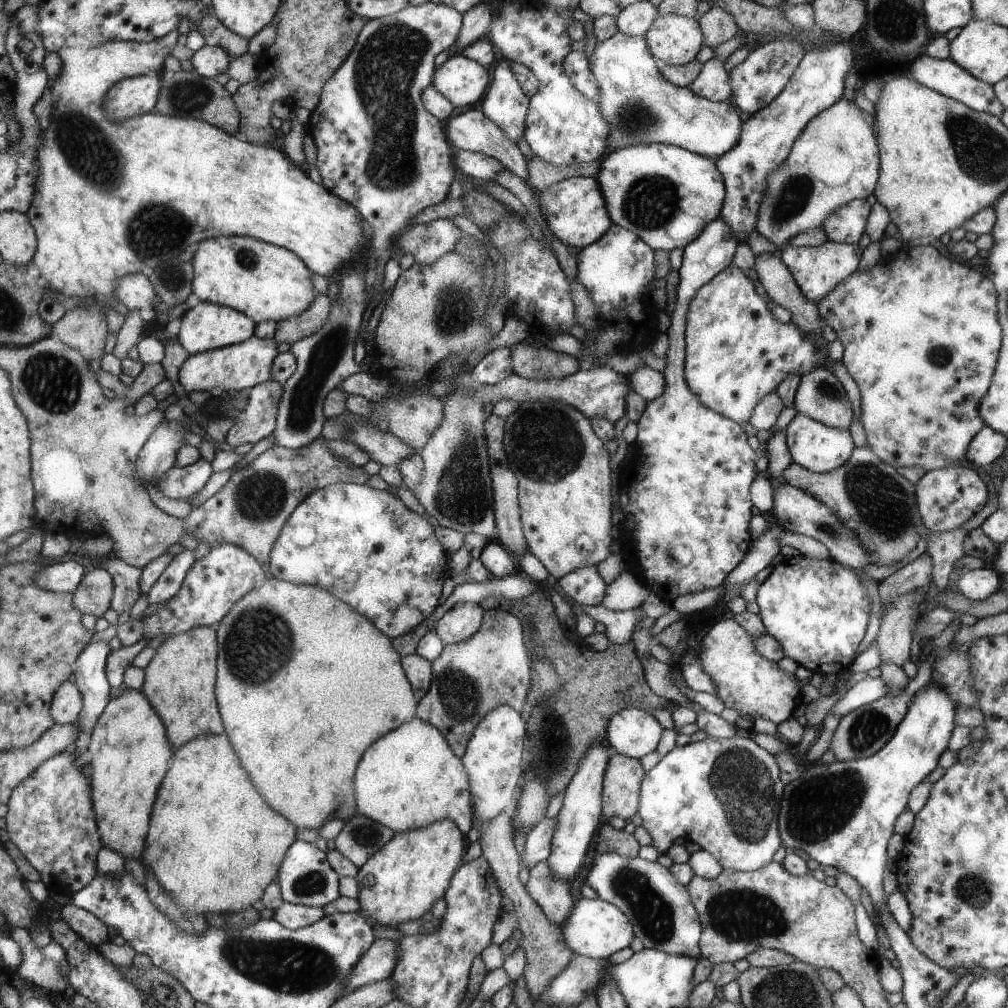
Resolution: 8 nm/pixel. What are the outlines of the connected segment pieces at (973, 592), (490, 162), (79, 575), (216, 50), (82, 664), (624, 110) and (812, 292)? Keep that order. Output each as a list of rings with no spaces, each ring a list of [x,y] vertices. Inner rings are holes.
[[[991,566],[981,569],[964,570],[955,581],[955,590],[965,598],[981,601],[1000,589],[1002,578]]]
[[[453,150],[455,152],[455,166],[457,171],[471,179],[488,182],[494,180],[499,170],[503,170],[502,165],[491,157],[477,152]]]
[[[63,560],[42,567],[35,574],[35,586],[49,592],[75,593],[87,570],[77,560]]]
[[[204,45],[196,52],[193,52],[189,62],[191,62],[193,68],[192,71],[197,76],[215,78],[226,72],[227,66],[231,61],[223,48]]]
[[[93,642],[76,662],[75,684],[83,694],[83,710],[73,726],[79,734],[95,730],[99,718],[111,702],[111,684],[107,677],[107,664],[112,654],[109,642]]]
[[[616,31],[607,40],[593,45],[587,62],[589,72],[601,88],[598,108],[605,116],[605,122],[609,122],[608,147],[621,149],[635,144],[662,143],[712,158],[721,157],[740,141],[744,123],[739,119],[739,110],[729,101],[711,102],[693,94],[687,87],[680,88],[663,80],[656,68],[658,62],[652,57],[643,36],[627,36]]]
[[[828,240],[817,248],[787,245],[777,255],[781,262],[788,267],[797,286],[800,287],[801,294],[804,294],[809,302],[817,304],[817,302],[821,302],[821,298],[825,298],[825,294],[829,294],[837,284],[845,282],[849,278],[849,274],[853,274],[857,270],[861,248],[857,244],[836,243]]]

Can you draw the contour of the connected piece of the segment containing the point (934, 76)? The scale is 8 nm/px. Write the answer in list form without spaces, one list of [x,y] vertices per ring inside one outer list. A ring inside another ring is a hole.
[[[923,54],[911,62],[908,70],[913,74],[913,79],[923,86],[937,91],[939,94],[965,103],[965,106],[968,106],[971,110],[985,112],[985,114],[997,116],[997,118],[1001,120],[1001,112],[1003,112],[1005,108],[994,94],[992,85],[974,78],[968,71],[965,71],[963,67],[957,66],[955,62],[952,62],[951,59],[945,58],[945,60],[937,60]]]

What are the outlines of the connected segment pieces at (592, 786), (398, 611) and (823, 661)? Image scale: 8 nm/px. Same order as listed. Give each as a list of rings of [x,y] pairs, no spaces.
[[[591,744],[589,750],[585,752],[585,756],[581,758],[577,772],[573,774],[573,778],[563,794],[563,805],[555,818],[555,828],[551,834],[549,857],[545,860],[551,876],[559,878],[561,882],[573,880],[589,848],[591,837],[603,821],[600,806],[601,784],[611,752],[612,749],[609,745],[608,748],[605,748],[601,744]]]
[[[344,481],[329,484],[309,494],[292,511],[268,557],[269,574],[291,584],[309,584],[327,590],[341,602],[365,614],[389,639],[406,634],[433,612],[441,584],[451,574],[445,570],[445,550],[437,542],[425,517],[407,510],[390,490],[374,490]]]
[[[800,555],[793,556],[793,558],[784,558],[777,566],[772,568],[771,574],[765,578],[765,581],[760,586],[758,586],[755,602],[757,603],[757,608],[759,608],[757,615],[765,628],[766,634],[775,638],[777,643],[781,645],[781,650],[784,650],[783,656],[791,659],[797,666],[801,666],[811,671],[812,674],[816,673],[817,675],[828,676],[830,678],[835,677],[836,674],[841,672],[843,660],[845,660],[845,666],[851,664],[853,654],[855,654],[855,648],[857,648],[857,644],[861,642],[861,638],[863,638],[863,634],[865,634],[865,628],[867,628],[867,620],[869,620],[869,596],[867,596],[865,586],[861,586],[861,582],[859,582],[853,570],[847,572],[847,570],[843,568],[843,565],[834,562],[830,558],[815,560]]]

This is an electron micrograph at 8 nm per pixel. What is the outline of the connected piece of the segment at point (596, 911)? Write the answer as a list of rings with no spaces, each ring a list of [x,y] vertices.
[[[600,899],[577,900],[569,912],[569,918],[561,922],[560,930],[563,942],[572,953],[595,959],[607,959],[616,951],[629,947],[636,936],[629,918],[617,906]]]

